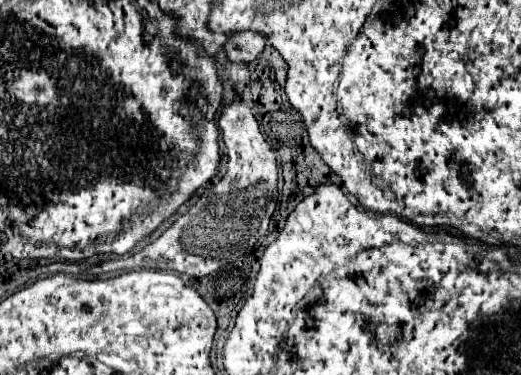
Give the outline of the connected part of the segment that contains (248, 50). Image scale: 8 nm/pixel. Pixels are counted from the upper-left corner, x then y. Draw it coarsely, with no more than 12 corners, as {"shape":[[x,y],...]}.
{"shape":[[237,32],[225,44],[231,62],[253,62],[263,54],[265,34]]}

